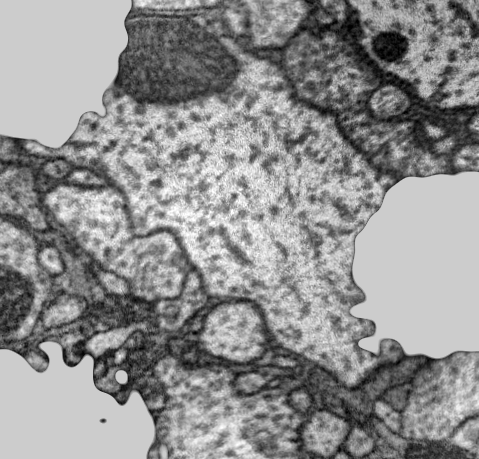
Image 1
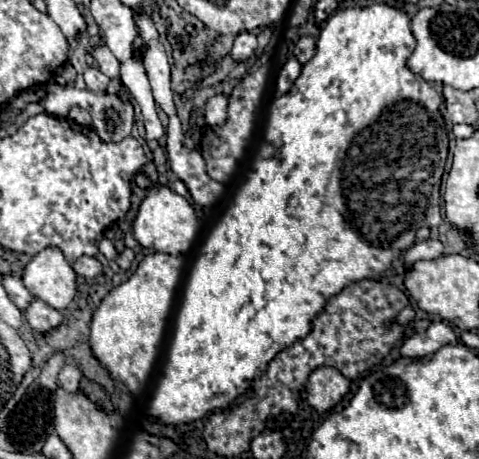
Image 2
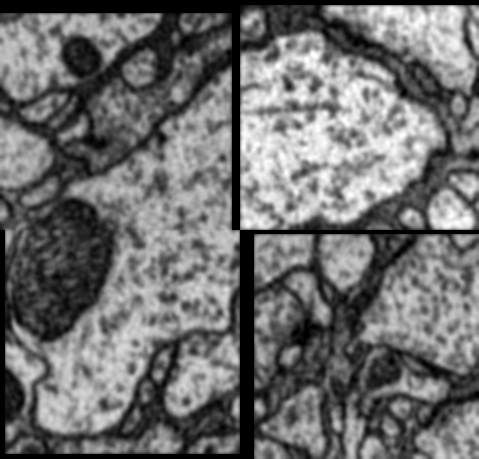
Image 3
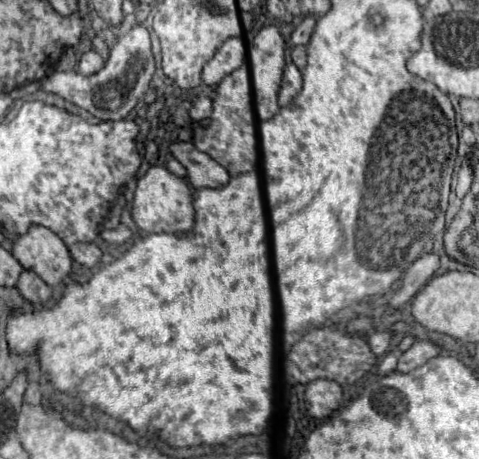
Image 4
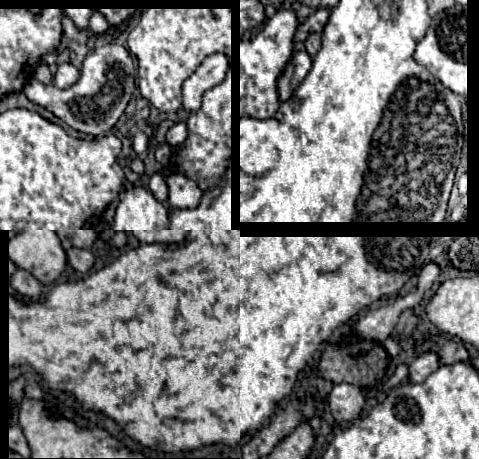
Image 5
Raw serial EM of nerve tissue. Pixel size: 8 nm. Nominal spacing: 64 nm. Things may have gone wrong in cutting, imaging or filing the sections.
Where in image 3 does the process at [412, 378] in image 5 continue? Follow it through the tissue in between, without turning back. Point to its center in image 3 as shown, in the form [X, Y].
[37, 111]

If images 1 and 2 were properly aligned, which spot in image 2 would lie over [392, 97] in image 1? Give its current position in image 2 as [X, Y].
[330, 392]

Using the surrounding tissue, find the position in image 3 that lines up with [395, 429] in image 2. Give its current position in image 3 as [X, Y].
[80, 23]

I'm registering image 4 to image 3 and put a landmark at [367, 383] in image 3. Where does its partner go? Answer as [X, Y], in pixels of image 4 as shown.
[125, 84]

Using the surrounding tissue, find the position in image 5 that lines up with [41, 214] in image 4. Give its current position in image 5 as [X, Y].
[24, 227]

